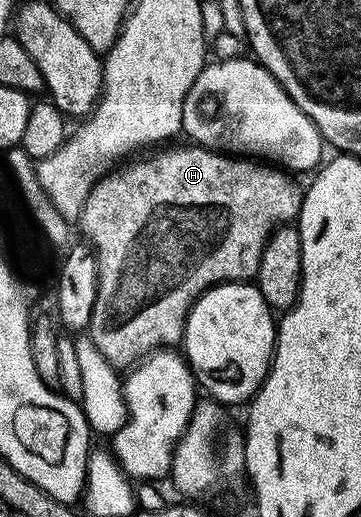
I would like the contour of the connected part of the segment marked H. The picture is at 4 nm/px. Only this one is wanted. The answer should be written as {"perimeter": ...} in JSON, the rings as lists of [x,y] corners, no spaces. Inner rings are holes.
{"perimeter":[[[203,146],[188,147],[192,148],[168,148],[165,152],[156,152],[153,156],[146,157],[145,160],[136,160],[133,164],[110,173],[109,176],[101,175],[89,189],[84,209],[80,211],[78,227],[84,231],[83,239],[95,252],[98,266],[98,294],[94,298],[94,310],[86,335],[93,340],[94,346],[101,351],[106,362],[116,370],[131,369],[152,352],[168,350],[179,345],[184,338],[184,323],[188,312],[192,309],[192,303],[215,284],[251,281],[258,270],[258,262],[262,262],[262,250],[271,238],[272,232],[281,224],[293,223],[300,215],[304,192],[292,181],[295,179],[287,171],[268,162],[257,162],[252,158],[237,158],[220,150],[209,150]]]}

